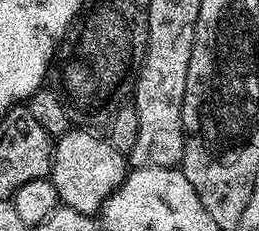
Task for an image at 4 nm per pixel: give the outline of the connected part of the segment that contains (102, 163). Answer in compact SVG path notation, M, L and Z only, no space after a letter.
M73 128L55 139L52 152L52 173L50 175L54 188L63 205L74 208L74 212L99 215L104 201L124 182L126 177L126 158L112 146L107 137L99 138L99 133L88 128Z

